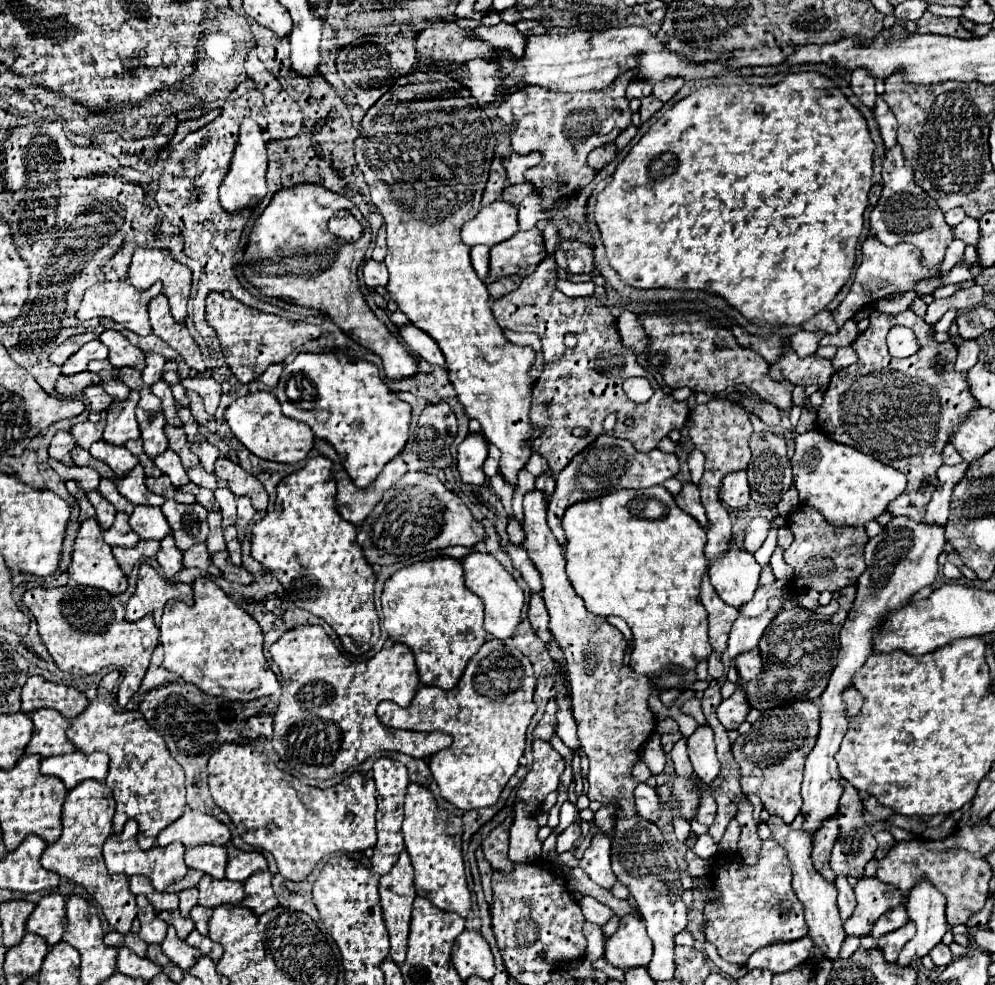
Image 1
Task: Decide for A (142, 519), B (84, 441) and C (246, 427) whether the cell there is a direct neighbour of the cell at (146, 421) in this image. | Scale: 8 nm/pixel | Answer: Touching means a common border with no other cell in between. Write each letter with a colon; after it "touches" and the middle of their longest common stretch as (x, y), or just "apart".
A: apart
B: apart
C: apart

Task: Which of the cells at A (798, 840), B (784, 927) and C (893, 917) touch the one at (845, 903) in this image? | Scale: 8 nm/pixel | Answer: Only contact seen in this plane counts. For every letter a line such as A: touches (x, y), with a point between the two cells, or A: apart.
A: touches (836, 903)
B: apart
C: apart

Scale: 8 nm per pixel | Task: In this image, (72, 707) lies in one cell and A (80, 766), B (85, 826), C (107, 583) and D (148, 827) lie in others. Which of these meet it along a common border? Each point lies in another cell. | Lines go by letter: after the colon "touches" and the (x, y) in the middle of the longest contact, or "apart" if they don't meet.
A: apart
B: apart
C: apart
D: touches (80, 712)

